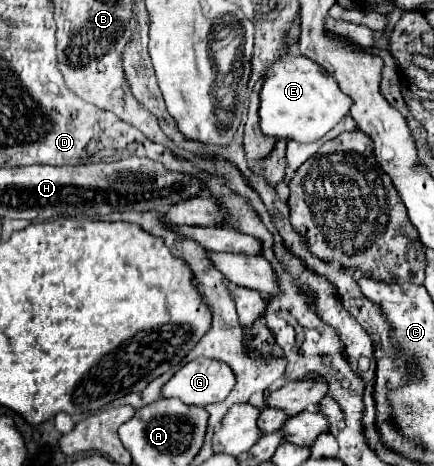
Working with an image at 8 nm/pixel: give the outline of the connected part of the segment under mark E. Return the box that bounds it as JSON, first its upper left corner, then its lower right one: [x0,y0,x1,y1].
[260,54,350,144]

